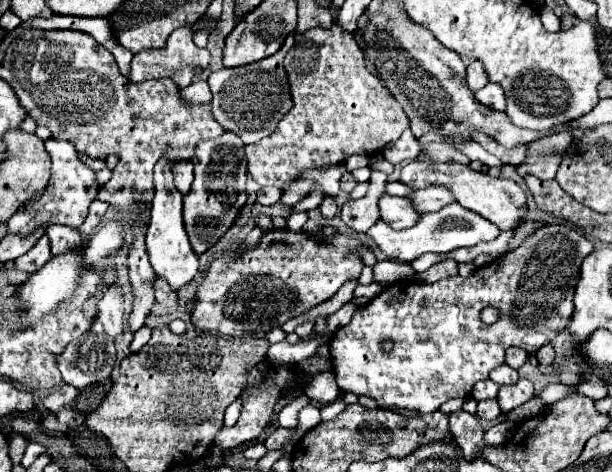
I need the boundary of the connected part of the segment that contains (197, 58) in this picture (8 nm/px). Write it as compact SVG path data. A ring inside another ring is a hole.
M186 25L186 27L178 27L170 33L170 39L166 41L166 47L162 47L162 51L140 51L138 55L134 55L134 59L130 63L128 81L138 83L138 81L146 81L146 79L170 77L178 87L186 87L192 83L192 77L196 75L194 69L196 67L204 69L204 67L208 67L208 63L210 63L210 53L206 49L200 49L194 45L192 25Z

